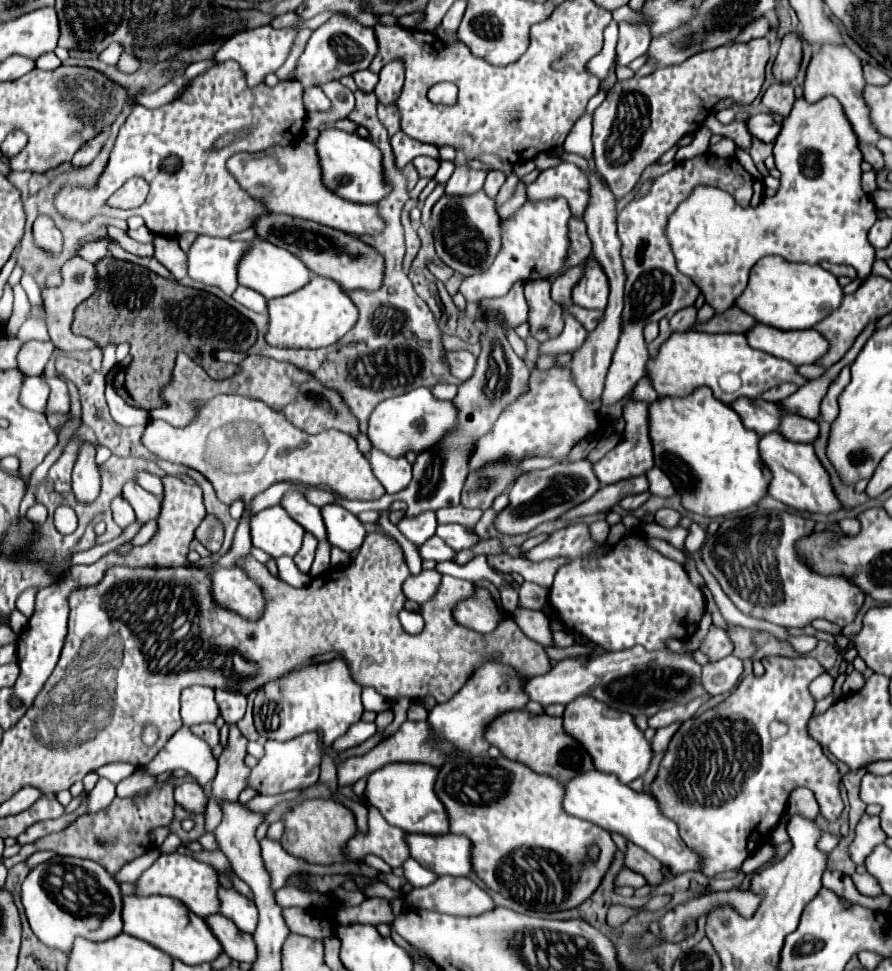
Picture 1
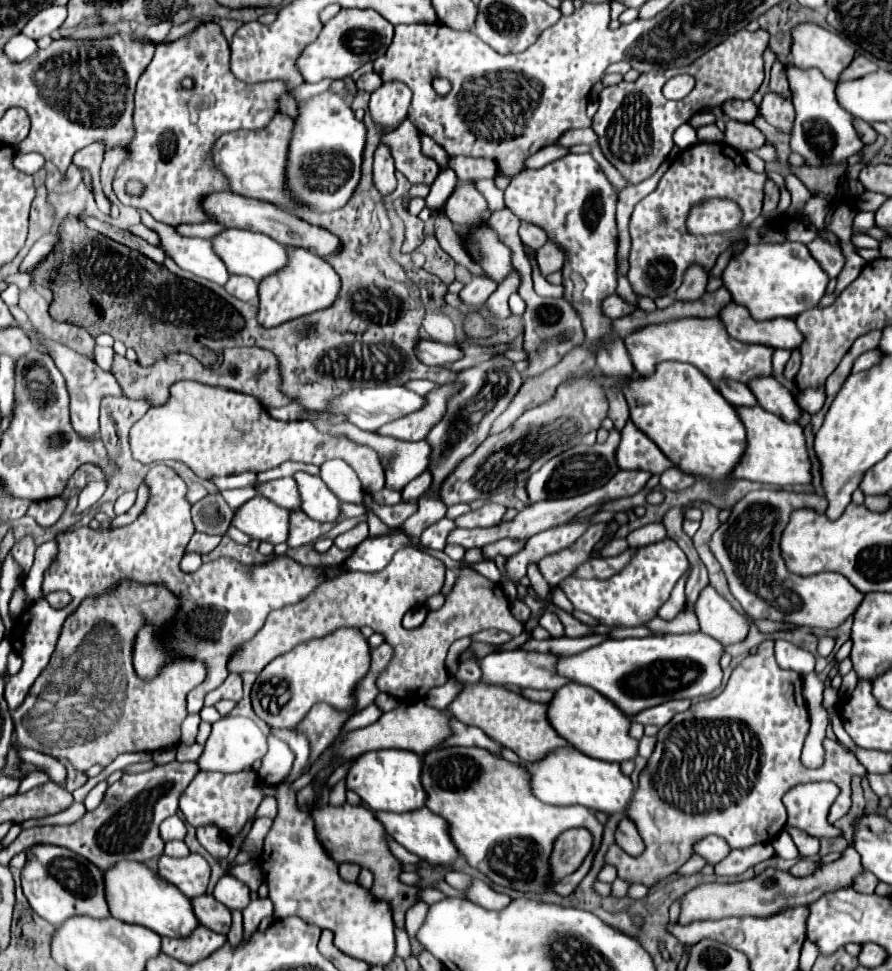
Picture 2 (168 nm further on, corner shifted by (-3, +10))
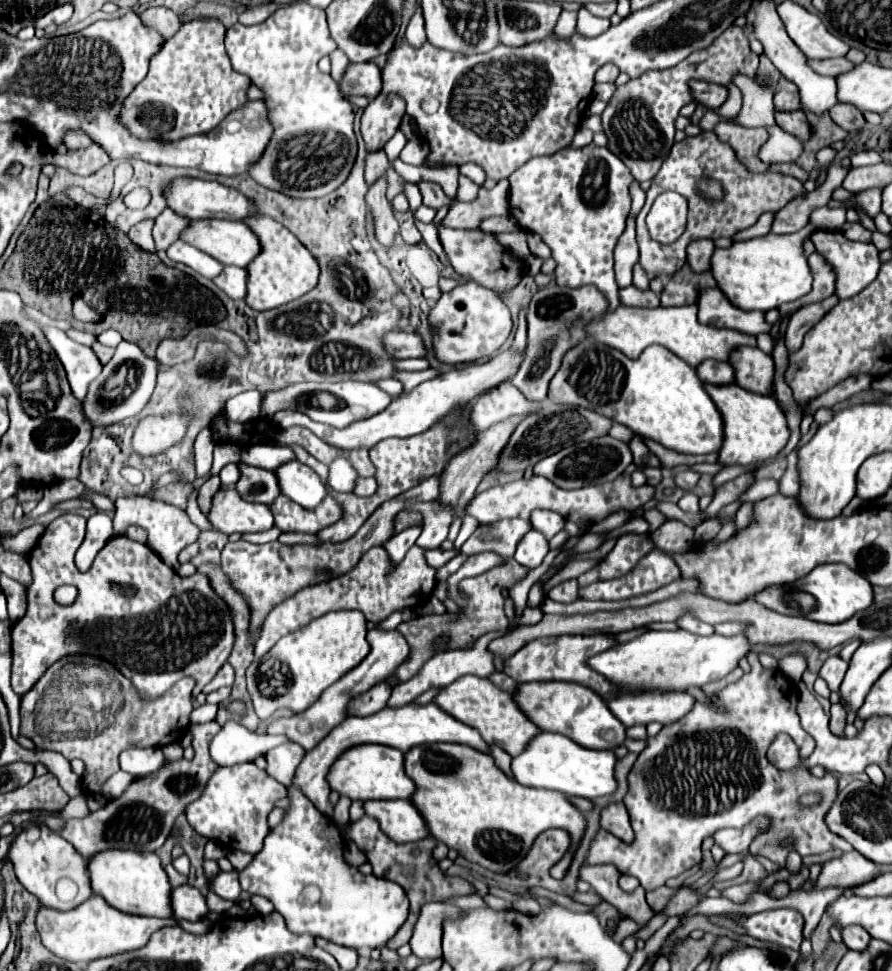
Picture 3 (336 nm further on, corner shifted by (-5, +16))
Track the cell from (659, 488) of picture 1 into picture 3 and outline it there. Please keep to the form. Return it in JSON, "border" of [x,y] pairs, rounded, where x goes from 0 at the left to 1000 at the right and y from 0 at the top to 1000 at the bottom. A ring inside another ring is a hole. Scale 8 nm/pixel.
{"border":[[[767,484],[767,486],[760,486],[760,488],[756,490],[756,496],[758,496],[758,501],[765,503],[765,505],[776,505],[776,503],[780,501],[783,492],[785,492],[785,488],[780,488],[780,486],[776,486],[776,484]]]}

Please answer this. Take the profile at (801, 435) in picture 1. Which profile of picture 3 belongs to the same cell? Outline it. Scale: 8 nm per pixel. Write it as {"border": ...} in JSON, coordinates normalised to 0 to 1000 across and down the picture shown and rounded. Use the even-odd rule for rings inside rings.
{"border":[[[830,358],[821,367],[825,381],[825,395],[834,402],[865,408],[868,400],[868,371],[852,358]]]}

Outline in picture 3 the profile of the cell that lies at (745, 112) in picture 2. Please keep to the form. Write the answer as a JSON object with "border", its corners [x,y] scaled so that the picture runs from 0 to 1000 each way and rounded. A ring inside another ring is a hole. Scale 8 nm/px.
{"border":[[[776,82],[774,91],[776,91],[776,97],[778,97],[778,103],[785,105],[785,107],[789,107],[789,109],[794,109],[794,111],[798,111],[798,113],[807,111],[814,105],[814,101],[816,101],[814,89]]]}

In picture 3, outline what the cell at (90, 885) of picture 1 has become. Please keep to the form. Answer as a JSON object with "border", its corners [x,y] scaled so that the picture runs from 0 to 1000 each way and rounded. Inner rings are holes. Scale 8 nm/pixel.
{"border":[[[44,847],[30,848],[25,859],[16,865],[9,884],[16,888],[16,898],[25,908],[25,912],[34,921],[38,921],[45,927],[45,931],[52,935],[81,937],[101,923],[105,923],[99,902],[99,888],[85,877],[81,869],[70,865],[65,857],[54,855],[53,851],[47,851]]]}

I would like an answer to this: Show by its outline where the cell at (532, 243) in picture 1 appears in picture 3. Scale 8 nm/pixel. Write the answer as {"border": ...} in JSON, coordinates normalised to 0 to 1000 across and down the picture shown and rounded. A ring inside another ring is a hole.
{"border":[[[525,288],[507,301],[496,303],[482,321],[482,334],[489,336],[489,367],[500,375],[531,373],[536,369],[552,367],[567,352],[574,340],[574,327],[567,313],[554,301],[549,301],[549,297],[540,297],[531,288]]]}

